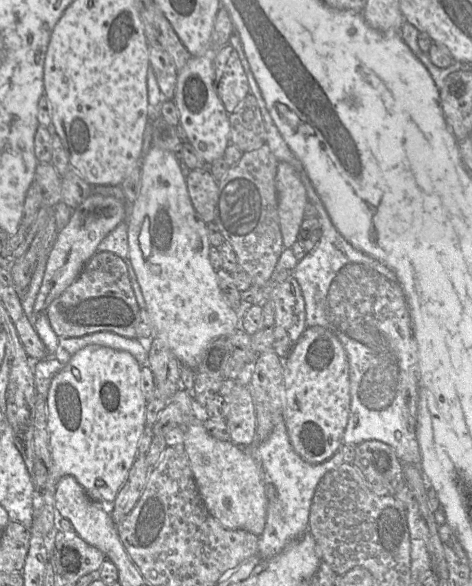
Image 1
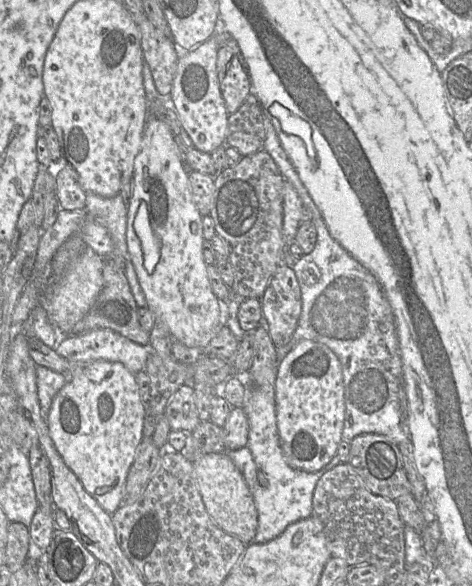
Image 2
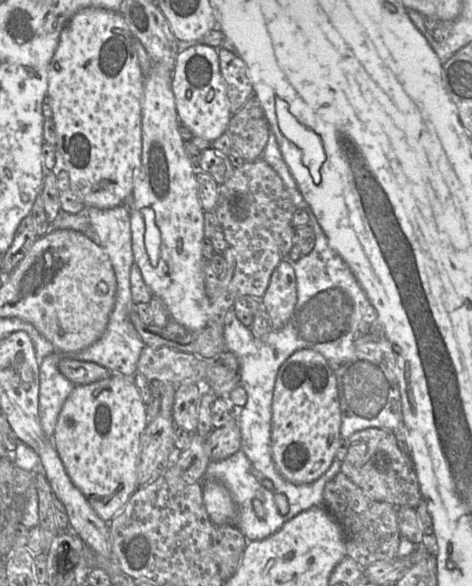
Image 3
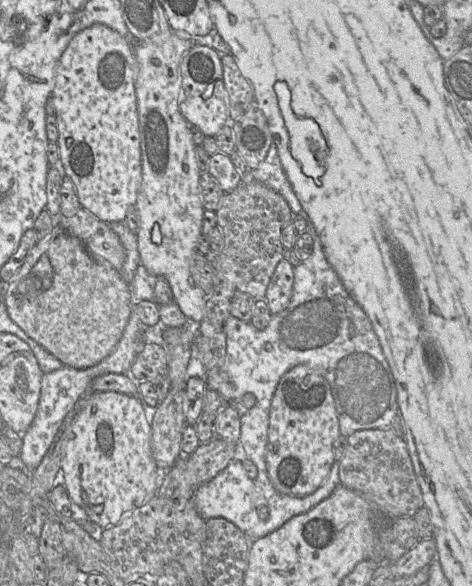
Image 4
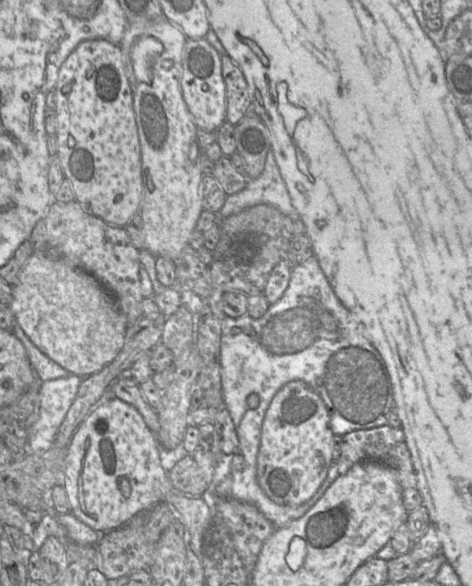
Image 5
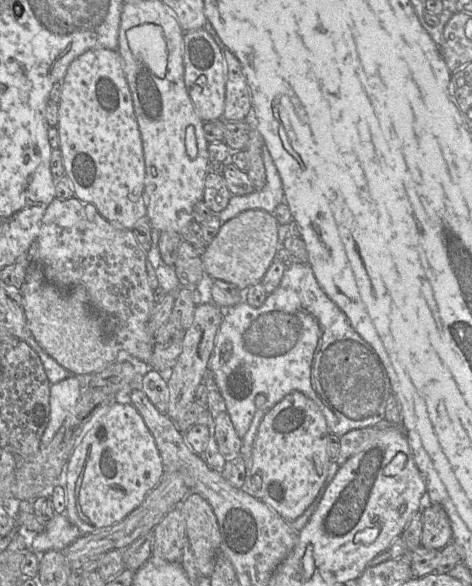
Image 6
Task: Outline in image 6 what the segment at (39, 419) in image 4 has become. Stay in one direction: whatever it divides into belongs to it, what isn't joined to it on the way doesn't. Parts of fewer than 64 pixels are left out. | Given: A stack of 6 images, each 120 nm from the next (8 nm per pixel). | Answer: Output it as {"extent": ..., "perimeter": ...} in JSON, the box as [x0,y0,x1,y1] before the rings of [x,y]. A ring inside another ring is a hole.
{"extent":[41,375,84,446],"perimeter":[[[76,375],[61,380],[50,386],[50,417],[41,438],[42,446],[48,445],[65,419],[76,406],[84,385],[84,379]]]}

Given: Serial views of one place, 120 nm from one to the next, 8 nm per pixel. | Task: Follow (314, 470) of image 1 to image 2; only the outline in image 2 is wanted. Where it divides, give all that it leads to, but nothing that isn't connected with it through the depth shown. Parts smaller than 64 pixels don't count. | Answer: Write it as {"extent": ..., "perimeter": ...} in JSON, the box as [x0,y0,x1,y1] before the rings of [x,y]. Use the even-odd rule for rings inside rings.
{"extent":[225,407,342,543],"perimeter":[[[255,407],[253,410],[248,409],[248,423],[249,423],[249,448],[247,446],[237,450],[225,451],[227,455],[232,459],[236,467],[242,473],[244,480],[253,496],[254,503],[258,513],[258,526],[254,542],[256,543],[267,543],[279,535],[281,535],[285,529],[292,523],[308,518],[312,516],[313,511],[313,494],[317,482],[324,473],[331,470],[338,464],[342,463],[338,454],[321,470],[317,472],[304,472],[292,468],[285,460],[283,451],[280,445],[280,439],[277,428],[276,419],[276,407],[272,407],[272,412],[259,412],[256,413]],[[261,470],[268,479],[268,487],[262,487],[258,481],[257,472]]]}

